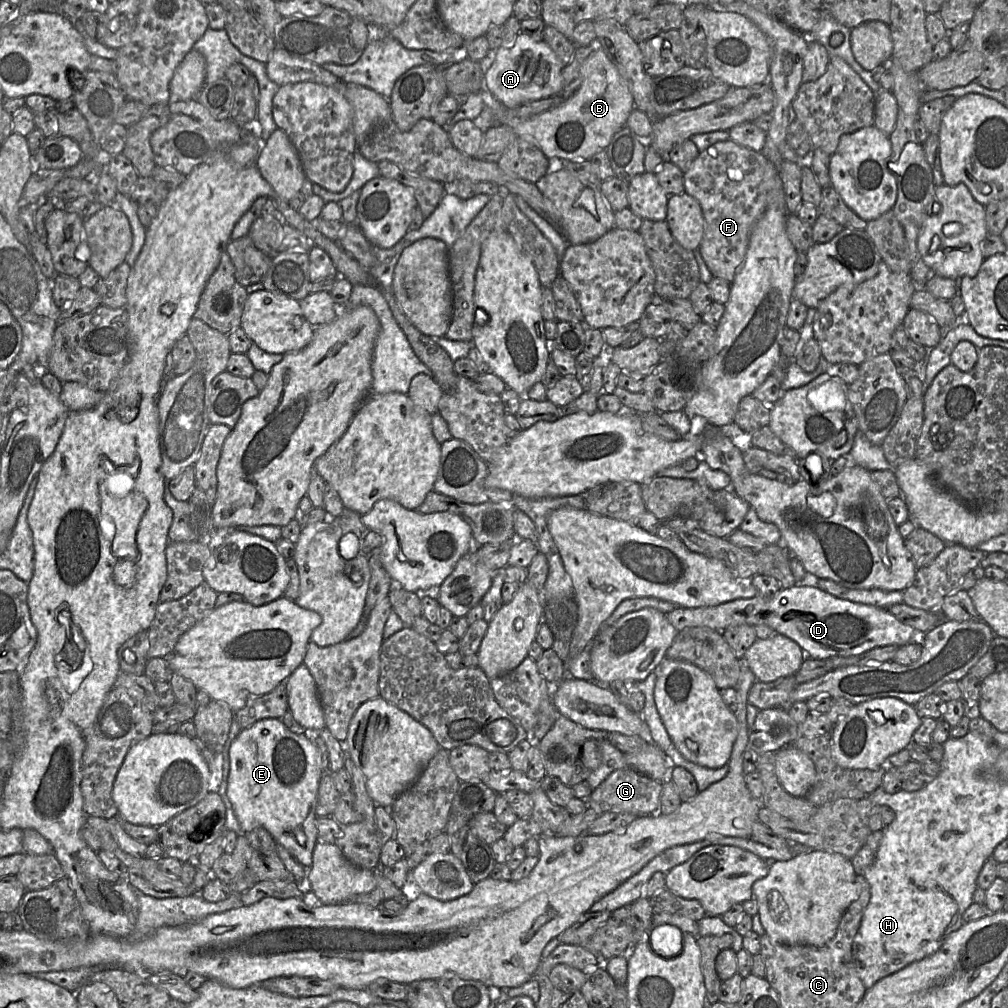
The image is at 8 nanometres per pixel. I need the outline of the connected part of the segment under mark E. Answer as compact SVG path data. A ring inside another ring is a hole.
M267 718L255 722L250 727L242 729L229 747L230 769L228 774L227 796L232 804L236 818L240 824L243 833L250 832L258 827L265 828L274 838L276 843L285 847L306 869L312 865L313 851L318 842L315 812L317 804L317 794L320 779L323 775L320 764L320 754L312 741L304 734L295 734L291 732L278 718Z

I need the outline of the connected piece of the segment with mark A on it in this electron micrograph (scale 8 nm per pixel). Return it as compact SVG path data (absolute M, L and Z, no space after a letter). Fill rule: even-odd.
M519 33L509 46L495 51L494 60L485 74L484 88L507 108L558 94L564 88L563 65L544 41Z

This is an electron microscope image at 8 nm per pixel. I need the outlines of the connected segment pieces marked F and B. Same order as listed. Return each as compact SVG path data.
M730 139L699 152L684 173L684 191L701 206L705 229L698 251L714 278L732 283L745 259L753 226L765 212L772 191L782 189L779 170L761 152Z
M594 48L579 70L580 86L567 101L535 117L514 117L502 125L511 127L516 135L533 142L548 159L585 161L605 151L613 136L626 125L634 109L633 96L617 67L604 50Z

